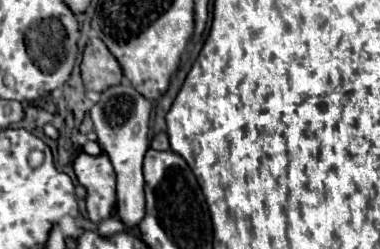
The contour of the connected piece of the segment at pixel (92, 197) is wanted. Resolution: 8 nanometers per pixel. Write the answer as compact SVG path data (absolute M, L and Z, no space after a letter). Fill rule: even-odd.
M79 153L73 161L73 169L77 173L79 183L87 189L87 213L93 223L99 223L109 215L109 171L113 169L109 157L103 153L99 157L91 157L87 153Z

